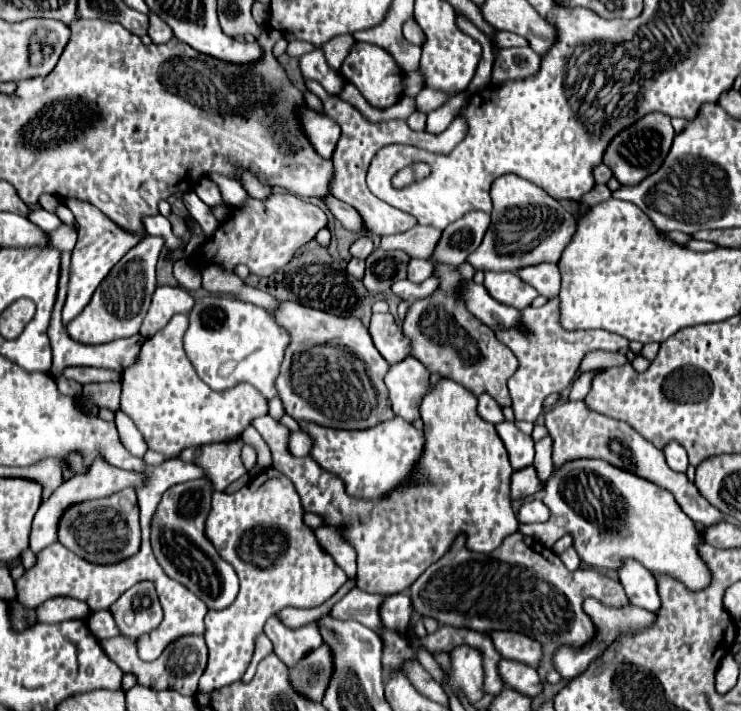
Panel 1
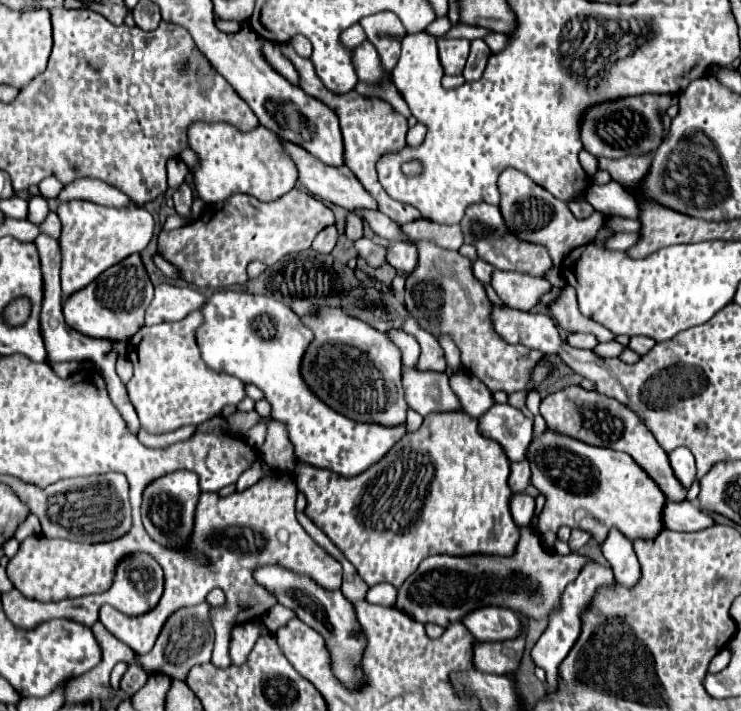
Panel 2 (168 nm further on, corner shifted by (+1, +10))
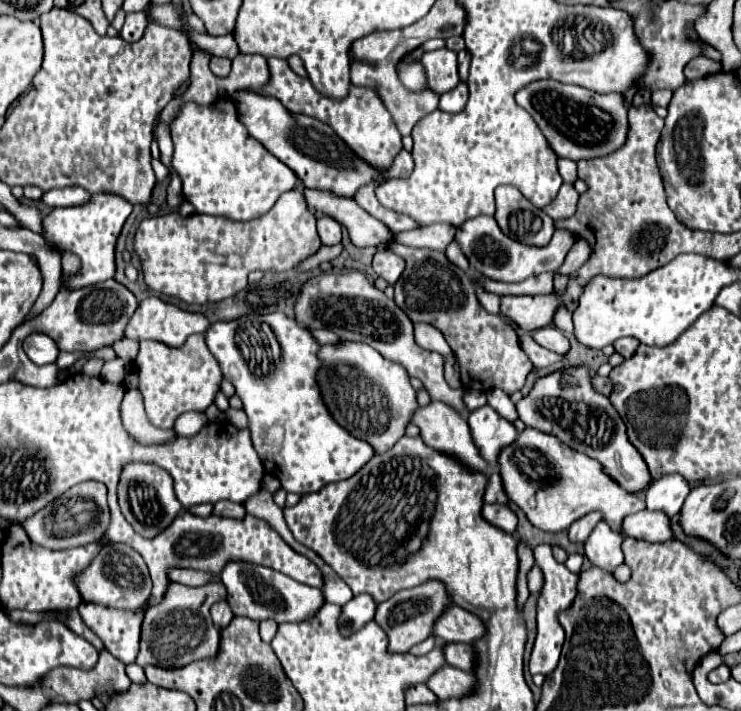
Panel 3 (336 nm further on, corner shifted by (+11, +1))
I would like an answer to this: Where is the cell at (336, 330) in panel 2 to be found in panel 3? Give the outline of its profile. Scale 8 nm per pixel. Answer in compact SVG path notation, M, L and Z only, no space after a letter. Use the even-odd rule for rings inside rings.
M344 341L340 345L324 345L318 353L322 367L318 371L318 385L324 397L324 403L332 417L354 437L370 443L374 447L374 453L384 453L394 447L394 443L406 433L406 427L412 421L412 415L418 409L416 391L410 385L410 375L402 365L396 365L394 361L384 359L376 349L372 349L366 343L354 343Z

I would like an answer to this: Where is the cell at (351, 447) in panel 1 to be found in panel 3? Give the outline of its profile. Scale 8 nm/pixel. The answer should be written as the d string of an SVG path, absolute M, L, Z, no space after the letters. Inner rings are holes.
M270 313L254 317L250 315L236 321L220 321L210 325L206 333L206 345L218 359L222 375L232 381L236 395L242 399L244 411L248 415L252 445L258 457L262 459L266 471L280 479L282 487L288 493L304 495L318 491L328 483L348 479L372 459L374 449L362 439L352 437L328 413L328 407L324 405L320 389L316 385L316 369L320 369L320 345L312 333L298 325L294 319L288 319L284 313Z

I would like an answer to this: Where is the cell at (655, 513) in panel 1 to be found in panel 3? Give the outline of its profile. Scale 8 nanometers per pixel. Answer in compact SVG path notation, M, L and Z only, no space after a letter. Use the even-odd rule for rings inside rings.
M526 427L522 433L518 433L516 441L500 451L498 467L508 499L514 501L526 513L528 521L542 531L564 531L576 519L592 511L600 511L604 515L604 521L614 531L620 531L620 523L626 515L646 509L644 499L638 499L632 493L624 491L602 471L602 465L598 461L532 427Z

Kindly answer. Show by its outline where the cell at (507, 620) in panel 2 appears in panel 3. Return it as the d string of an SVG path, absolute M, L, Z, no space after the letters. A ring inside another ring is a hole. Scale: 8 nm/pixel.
M450 605L444 609L444 615L436 619L436 625L432 629L432 635L442 641L452 643L472 643L484 635L484 625L478 617L468 613L462 607Z

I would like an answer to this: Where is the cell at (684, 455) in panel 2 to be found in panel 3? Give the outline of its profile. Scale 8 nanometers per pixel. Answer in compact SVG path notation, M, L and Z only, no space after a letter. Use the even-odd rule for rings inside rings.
M678 473L664 475L652 481L652 485L648 487L648 493L646 493L648 511L662 511L672 519L674 515L678 515L688 493L690 493L690 487L688 487L688 481L684 481L684 477L680 477Z

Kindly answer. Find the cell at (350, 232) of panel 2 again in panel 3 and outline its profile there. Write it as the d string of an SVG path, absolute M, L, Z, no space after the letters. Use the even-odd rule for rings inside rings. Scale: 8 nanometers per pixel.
M322 215L318 219L316 227L318 227L318 235L320 235L320 239L322 239L324 245L336 245L336 243L340 243L342 233L340 233L340 223L338 221L334 221L328 215Z

